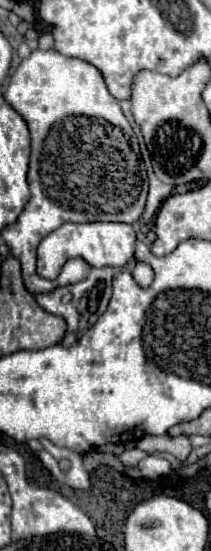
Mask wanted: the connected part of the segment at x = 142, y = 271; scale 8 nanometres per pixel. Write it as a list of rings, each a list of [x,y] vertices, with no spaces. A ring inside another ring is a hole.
[[[136,262],[134,270],[132,270],[132,276],[140,286],[148,286],[154,280],[154,272],[152,272],[150,264],[146,264],[146,262]]]

